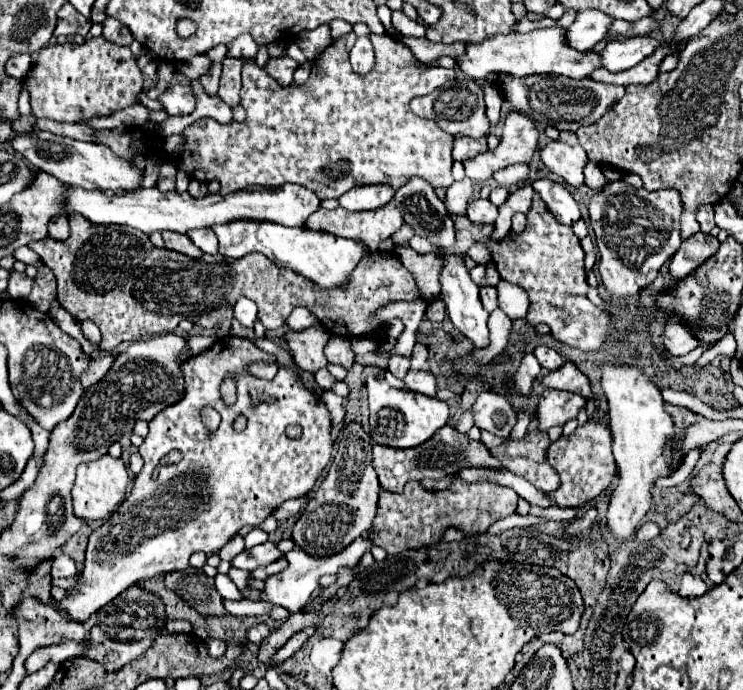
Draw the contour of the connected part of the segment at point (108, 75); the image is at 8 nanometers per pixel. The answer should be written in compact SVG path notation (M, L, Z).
M91 37L83 45L73 45L73 43L49 45L43 51L39 51L33 69L29 73L29 95L31 95L33 113L39 119L53 119L65 123L89 121L93 117L109 117L119 109L134 105L142 90L143 74L135 63L131 49L109 43L105 37Z

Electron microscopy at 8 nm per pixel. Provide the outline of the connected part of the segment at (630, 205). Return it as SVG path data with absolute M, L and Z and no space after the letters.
M611 181L605 185L603 191L595 193L589 203L589 217L597 237L597 249L601 253L599 259L599 273L603 285L609 289L613 301L627 301L635 297L645 285L649 285L665 261L681 245L681 215L683 215L683 199L677 189L661 189L661 191L647 191L637 189L625 181Z

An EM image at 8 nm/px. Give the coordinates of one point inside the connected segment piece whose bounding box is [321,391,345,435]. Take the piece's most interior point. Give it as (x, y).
(335, 405)

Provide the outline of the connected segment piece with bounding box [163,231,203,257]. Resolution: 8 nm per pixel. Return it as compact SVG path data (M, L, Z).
M163 231L163 239L165 239L165 247L171 251L179 251L183 255L189 257L201 257L203 253L191 243L191 239L187 235L181 233L173 233L173 231Z

